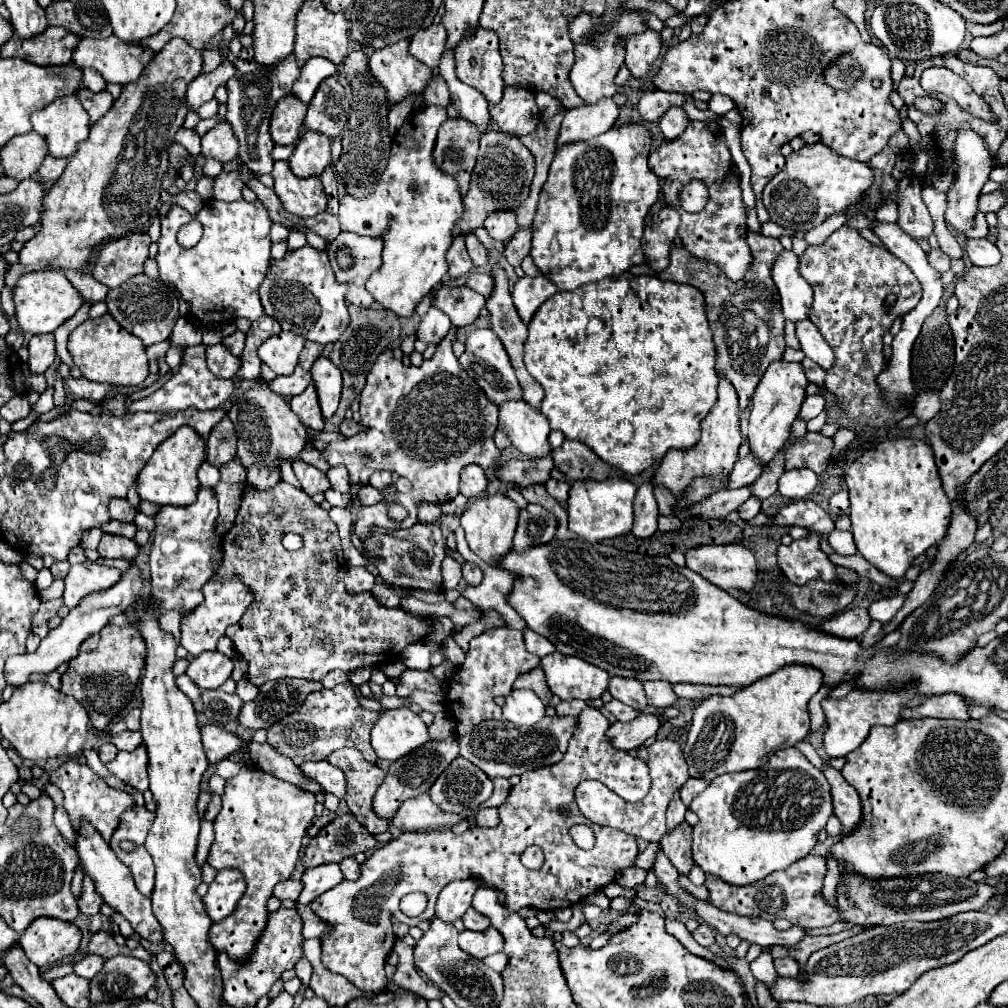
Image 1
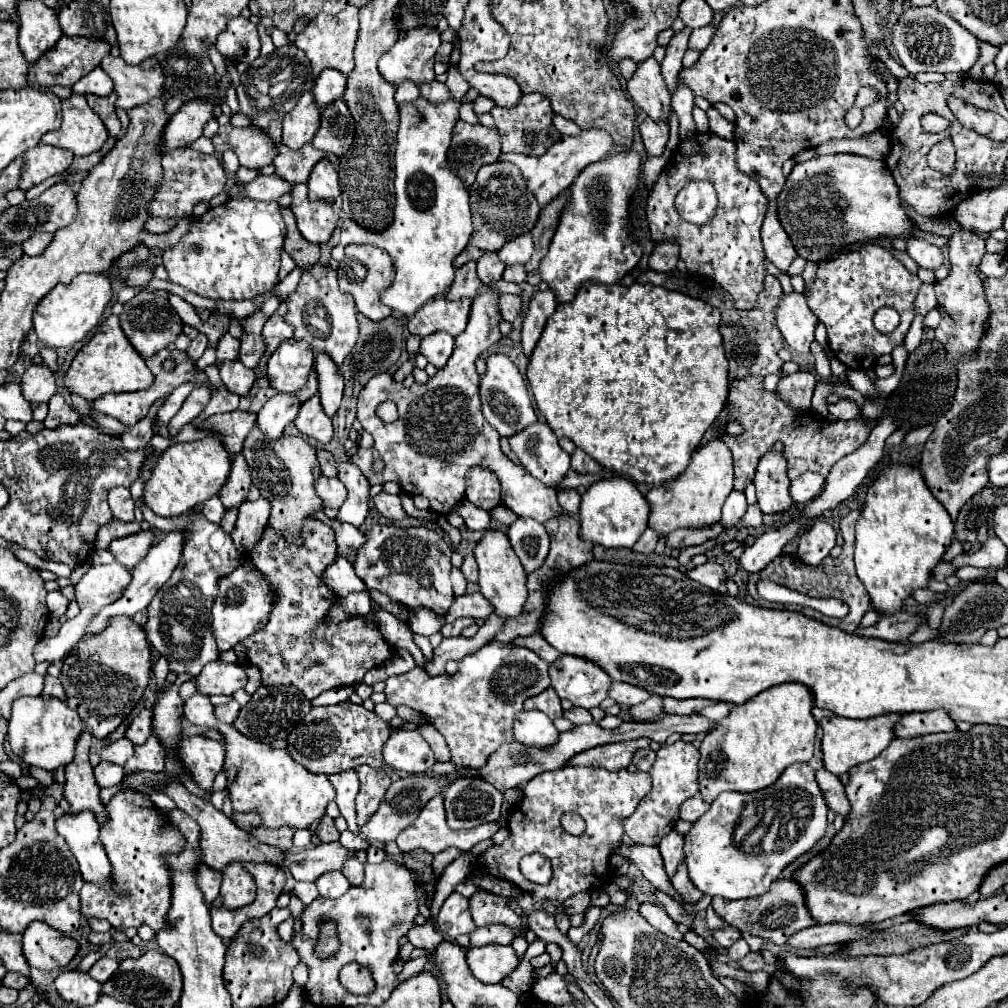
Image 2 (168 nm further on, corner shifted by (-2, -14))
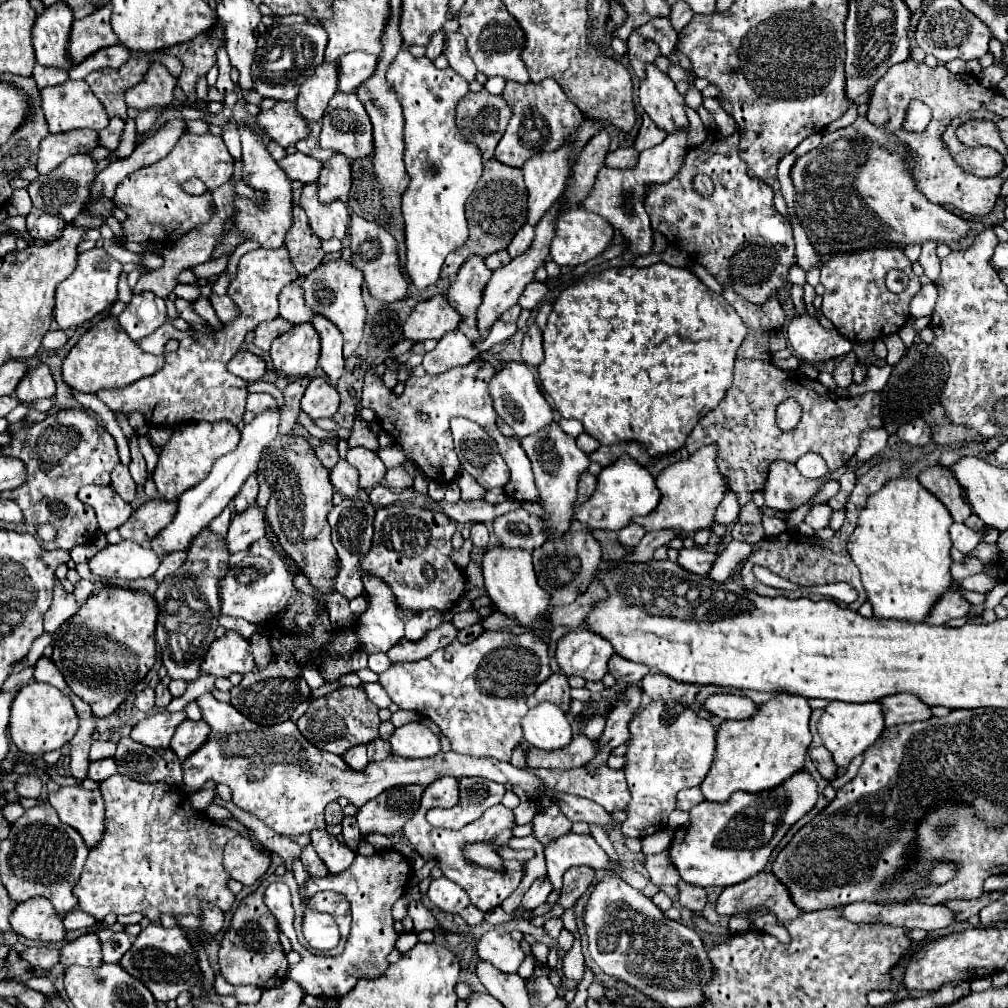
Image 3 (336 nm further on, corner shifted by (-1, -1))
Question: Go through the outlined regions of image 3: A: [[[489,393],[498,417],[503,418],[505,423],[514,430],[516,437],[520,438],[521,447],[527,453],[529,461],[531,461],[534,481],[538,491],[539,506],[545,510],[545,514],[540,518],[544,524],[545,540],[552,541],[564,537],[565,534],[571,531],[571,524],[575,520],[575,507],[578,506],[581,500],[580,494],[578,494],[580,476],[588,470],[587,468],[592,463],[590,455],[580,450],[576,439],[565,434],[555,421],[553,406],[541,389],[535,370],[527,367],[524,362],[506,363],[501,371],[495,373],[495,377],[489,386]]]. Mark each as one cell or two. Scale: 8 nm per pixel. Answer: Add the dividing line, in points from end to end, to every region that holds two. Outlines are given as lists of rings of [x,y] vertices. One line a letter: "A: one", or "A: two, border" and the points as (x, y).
A: two, border (554, 421), (537, 433), (532, 433), (520, 439)

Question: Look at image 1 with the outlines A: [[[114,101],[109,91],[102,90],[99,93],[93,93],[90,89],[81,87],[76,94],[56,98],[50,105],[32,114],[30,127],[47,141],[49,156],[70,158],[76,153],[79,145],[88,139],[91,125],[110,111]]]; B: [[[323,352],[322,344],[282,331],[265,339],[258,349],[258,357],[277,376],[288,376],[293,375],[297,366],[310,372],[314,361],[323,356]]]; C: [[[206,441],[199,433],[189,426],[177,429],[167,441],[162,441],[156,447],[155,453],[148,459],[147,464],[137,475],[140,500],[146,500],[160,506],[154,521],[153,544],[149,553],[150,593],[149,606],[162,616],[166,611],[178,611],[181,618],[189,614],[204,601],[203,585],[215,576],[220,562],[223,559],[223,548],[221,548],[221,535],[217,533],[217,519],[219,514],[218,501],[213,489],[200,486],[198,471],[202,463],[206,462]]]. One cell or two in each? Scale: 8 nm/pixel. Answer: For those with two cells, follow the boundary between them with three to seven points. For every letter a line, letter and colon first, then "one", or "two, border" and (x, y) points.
A: two, border (76, 94), (77, 99), (87, 112), (91, 124)
B: two, border (307, 340), (299, 353), (299, 365)
C: two, border (200, 486), (196, 498), (190, 503), (185, 505), (163, 504), (160, 506)

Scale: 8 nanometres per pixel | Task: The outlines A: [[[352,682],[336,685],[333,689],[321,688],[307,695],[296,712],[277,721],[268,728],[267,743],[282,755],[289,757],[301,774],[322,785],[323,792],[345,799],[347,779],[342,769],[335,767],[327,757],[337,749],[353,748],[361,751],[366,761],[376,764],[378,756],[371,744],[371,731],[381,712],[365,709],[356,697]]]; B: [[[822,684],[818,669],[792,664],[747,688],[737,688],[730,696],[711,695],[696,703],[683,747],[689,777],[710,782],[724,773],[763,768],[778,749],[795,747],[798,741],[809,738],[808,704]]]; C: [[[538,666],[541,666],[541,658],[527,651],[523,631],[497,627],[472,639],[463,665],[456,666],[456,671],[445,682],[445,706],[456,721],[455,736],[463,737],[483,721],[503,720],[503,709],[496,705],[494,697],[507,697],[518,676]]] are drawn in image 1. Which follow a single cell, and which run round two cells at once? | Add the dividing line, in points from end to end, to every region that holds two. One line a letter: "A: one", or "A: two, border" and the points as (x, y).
A: two, border (326, 760), (307, 761), (298, 765)
B: one
C: one

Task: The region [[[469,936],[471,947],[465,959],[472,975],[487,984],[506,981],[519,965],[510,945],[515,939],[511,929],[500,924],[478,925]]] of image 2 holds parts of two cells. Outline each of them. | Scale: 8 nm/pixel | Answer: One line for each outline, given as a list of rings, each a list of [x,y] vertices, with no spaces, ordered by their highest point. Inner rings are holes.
[[[500,924],[478,925],[469,934],[471,947],[483,947],[486,945],[510,945],[515,935],[509,927]]]
[[[512,945],[470,947],[466,951],[465,959],[472,975],[487,984],[506,981],[519,965],[519,959]]]

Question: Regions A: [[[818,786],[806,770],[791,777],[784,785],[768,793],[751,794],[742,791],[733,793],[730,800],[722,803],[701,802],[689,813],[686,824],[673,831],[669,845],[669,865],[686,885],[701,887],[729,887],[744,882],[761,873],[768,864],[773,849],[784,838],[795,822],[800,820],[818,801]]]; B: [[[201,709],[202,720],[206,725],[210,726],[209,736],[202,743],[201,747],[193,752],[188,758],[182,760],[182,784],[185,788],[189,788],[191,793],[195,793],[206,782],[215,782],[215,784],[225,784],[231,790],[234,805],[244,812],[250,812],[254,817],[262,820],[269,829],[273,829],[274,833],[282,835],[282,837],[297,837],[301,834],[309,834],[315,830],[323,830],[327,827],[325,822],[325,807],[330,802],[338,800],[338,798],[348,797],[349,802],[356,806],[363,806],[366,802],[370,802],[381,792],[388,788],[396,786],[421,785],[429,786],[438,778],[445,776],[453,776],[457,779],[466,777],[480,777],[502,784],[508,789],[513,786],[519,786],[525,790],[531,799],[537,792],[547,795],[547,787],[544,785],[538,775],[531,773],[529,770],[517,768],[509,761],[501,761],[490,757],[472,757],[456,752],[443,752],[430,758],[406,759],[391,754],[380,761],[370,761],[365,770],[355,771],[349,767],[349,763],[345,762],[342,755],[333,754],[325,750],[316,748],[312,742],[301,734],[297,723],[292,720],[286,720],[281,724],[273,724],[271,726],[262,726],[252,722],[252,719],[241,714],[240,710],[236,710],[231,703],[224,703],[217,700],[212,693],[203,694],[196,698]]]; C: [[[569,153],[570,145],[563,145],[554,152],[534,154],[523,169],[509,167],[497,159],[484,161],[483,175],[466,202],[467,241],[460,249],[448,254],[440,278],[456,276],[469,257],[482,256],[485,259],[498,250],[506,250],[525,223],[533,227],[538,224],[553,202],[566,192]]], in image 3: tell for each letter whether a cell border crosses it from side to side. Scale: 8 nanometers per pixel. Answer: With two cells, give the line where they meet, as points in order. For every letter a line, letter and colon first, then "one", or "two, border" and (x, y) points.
A: one
B: one
C: two, border (522, 169), (527, 195), (527, 222)

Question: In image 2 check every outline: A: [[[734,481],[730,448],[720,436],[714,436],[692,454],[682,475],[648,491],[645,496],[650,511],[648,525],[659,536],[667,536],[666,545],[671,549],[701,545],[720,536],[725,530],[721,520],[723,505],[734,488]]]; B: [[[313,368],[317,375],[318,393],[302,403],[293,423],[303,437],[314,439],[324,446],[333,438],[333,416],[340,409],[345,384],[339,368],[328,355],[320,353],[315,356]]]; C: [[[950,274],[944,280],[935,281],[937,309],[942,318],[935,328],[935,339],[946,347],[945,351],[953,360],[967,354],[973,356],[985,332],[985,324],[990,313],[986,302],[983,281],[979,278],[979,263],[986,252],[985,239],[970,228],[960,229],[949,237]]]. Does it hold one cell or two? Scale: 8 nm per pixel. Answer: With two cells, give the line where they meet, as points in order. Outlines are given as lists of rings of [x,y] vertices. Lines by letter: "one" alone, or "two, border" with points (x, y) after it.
A: two, border (721, 520), (706, 526), (679, 527), (671, 530), (666, 535)
B: two, border (317, 393), (321, 408), (332, 418)
C: one

